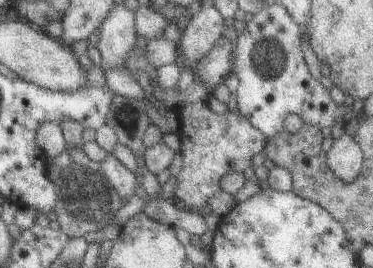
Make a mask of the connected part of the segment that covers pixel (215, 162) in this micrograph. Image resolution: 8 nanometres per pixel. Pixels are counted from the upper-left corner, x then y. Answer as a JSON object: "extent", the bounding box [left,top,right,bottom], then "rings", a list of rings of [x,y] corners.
{"extent":[173,101,265,211],"rings":[[[205,101],[192,102],[182,105],[178,109],[178,139],[180,140],[179,154],[182,156],[181,170],[174,178],[173,196],[179,198],[185,206],[198,208],[204,211],[207,207],[209,197],[216,194],[219,188],[220,178],[230,172],[242,173],[245,168],[250,166],[251,157],[263,151],[265,138],[254,126],[251,126],[247,119],[239,111],[225,111],[217,114],[211,111]]]}

